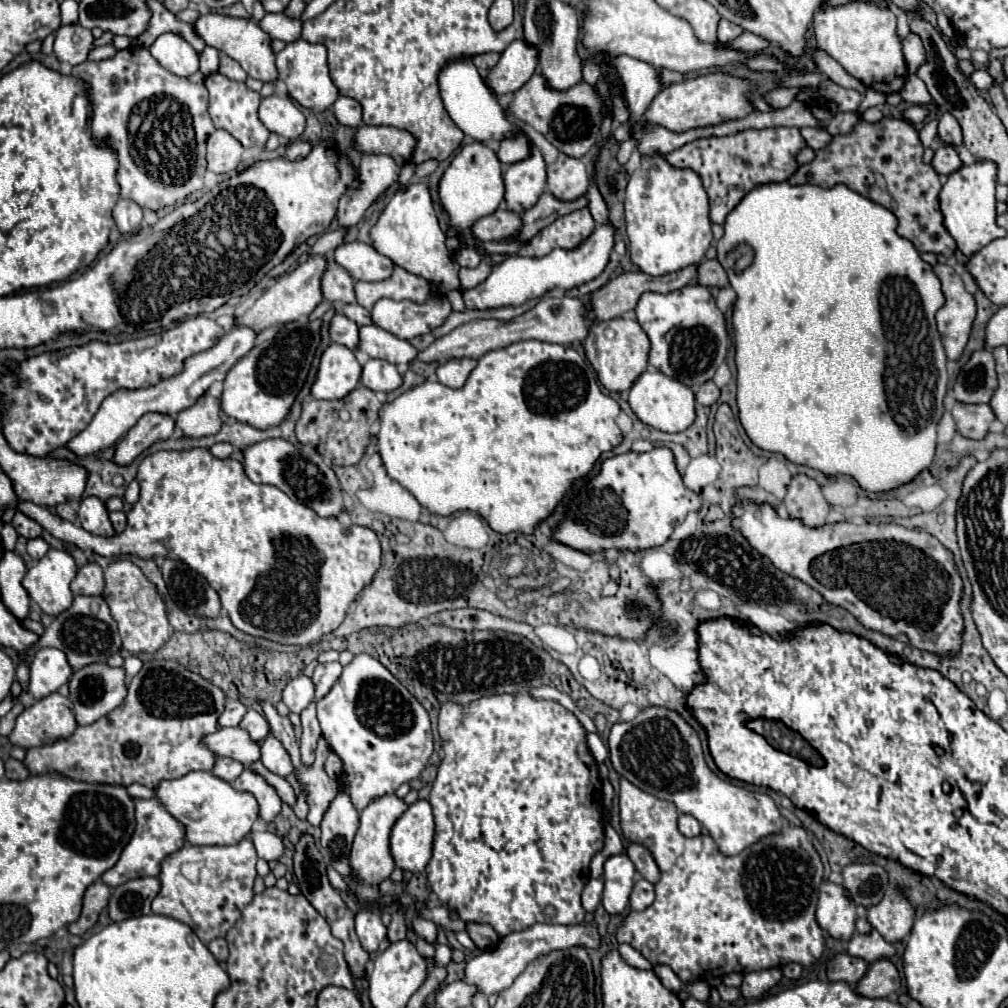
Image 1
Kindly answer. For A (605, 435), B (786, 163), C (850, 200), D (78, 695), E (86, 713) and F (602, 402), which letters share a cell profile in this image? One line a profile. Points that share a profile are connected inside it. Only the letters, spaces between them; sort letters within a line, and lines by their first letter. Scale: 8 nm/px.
A F
B
C
D E

